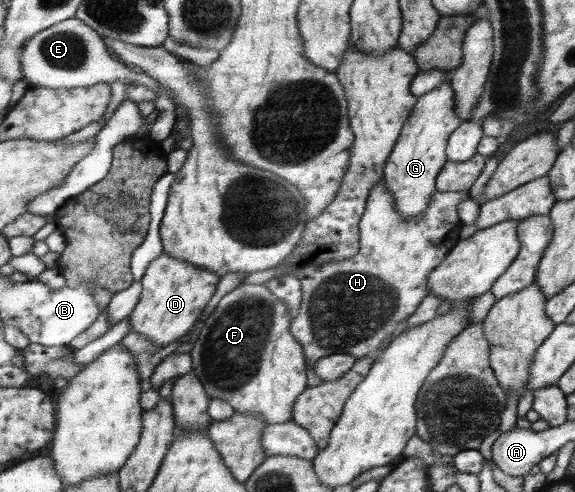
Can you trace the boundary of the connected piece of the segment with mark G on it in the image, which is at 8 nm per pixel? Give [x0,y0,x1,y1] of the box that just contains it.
[386,77,462,218]

